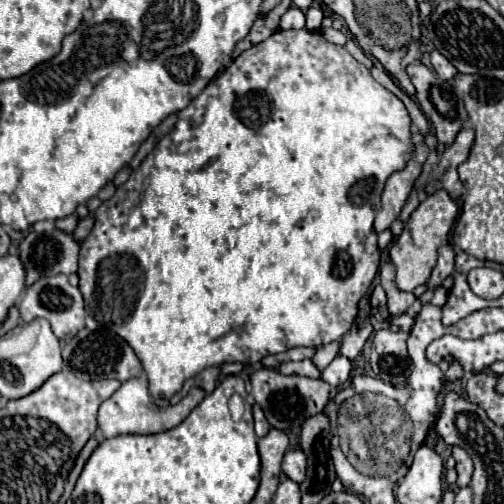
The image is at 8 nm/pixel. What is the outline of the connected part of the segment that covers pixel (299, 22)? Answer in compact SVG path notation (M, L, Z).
M294 6L288 8L286 14L280 18L280 28L282 28L282 30L290 30L290 28L300 30L300 28L304 28L304 24L306 24L306 20L304 20L302 10L298 10L298 8L294 8Z

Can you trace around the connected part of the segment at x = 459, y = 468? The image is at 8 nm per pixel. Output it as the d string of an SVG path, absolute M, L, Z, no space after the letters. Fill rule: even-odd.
M454 446L454 448L452 448L452 456L456 458L456 472L458 472L456 486L458 486L458 488L464 488L464 486L470 484L472 474L474 474L472 458L470 458L470 456L460 448L460 446Z

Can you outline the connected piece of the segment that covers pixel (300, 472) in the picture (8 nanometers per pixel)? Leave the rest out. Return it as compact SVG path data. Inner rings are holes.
M288 450L282 460L282 472L294 480L302 482L306 478L306 456L302 450Z

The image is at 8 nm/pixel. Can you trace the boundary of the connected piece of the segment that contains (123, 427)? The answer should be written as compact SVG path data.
M132 378L126 380L108 400L100 404L98 410L98 428L104 434L104 438L114 438L120 434L156 434L156 432L166 432L174 426L178 426L190 412L196 408L204 398L202 388L192 388L186 398L182 398L178 404L168 406L164 410L158 410L152 404L152 398L148 394L148 382L142 378Z

